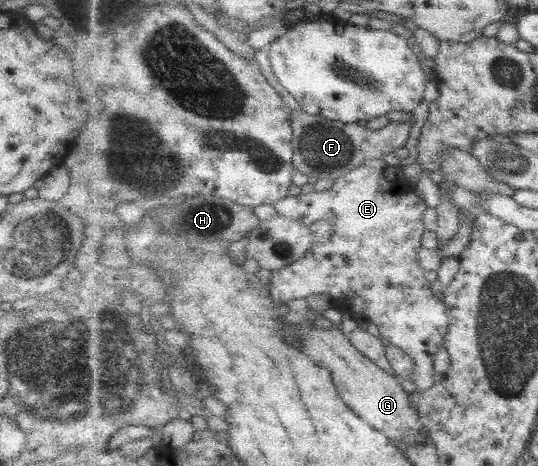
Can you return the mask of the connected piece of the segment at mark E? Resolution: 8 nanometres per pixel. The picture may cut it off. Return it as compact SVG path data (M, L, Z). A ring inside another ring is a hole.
M373 161L356 166L354 170L334 181L333 186L326 191L302 193L296 197L289 196L277 201L274 207L280 215L301 221L310 227L313 222L329 221L336 231L330 241L314 243L304 258L271 273L271 299L285 303L290 299L304 299L315 293L328 293L334 299L342 299L344 305L356 313L365 315L386 337L390 343L401 347L414 360L417 366L410 379L410 388L424 395L435 384L434 355L440 346L444 347L444 338L451 323L451 314L443 300L436 297L430 282L424 277L424 267L418 263L418 253L422 249L424 237L424 213L430 204L416 191L413 183L403 177L390 181L384 177L386 161Z

